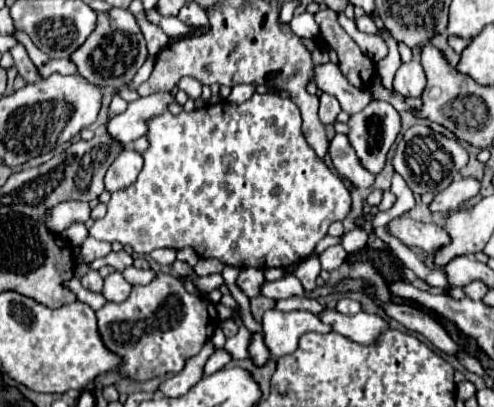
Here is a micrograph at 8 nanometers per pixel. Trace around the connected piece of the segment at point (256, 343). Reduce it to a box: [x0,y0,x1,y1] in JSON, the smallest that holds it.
[250,334,270,366]

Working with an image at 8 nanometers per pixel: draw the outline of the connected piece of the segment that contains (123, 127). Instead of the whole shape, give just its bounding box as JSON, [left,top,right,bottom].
[106,92,174,144]

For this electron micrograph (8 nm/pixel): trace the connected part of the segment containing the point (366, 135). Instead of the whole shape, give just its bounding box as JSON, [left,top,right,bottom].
[348,100,400,174]

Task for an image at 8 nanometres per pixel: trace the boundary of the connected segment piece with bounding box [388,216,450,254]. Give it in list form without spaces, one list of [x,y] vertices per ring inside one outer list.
[[[406,216],[394,218],[388,226],[390,234],[400,238],[406,246],[418,246],[430,254],[438,252],[442,246],[450,244],[450,236],[442,226],[436,224],[424,224],[410,220]]]

